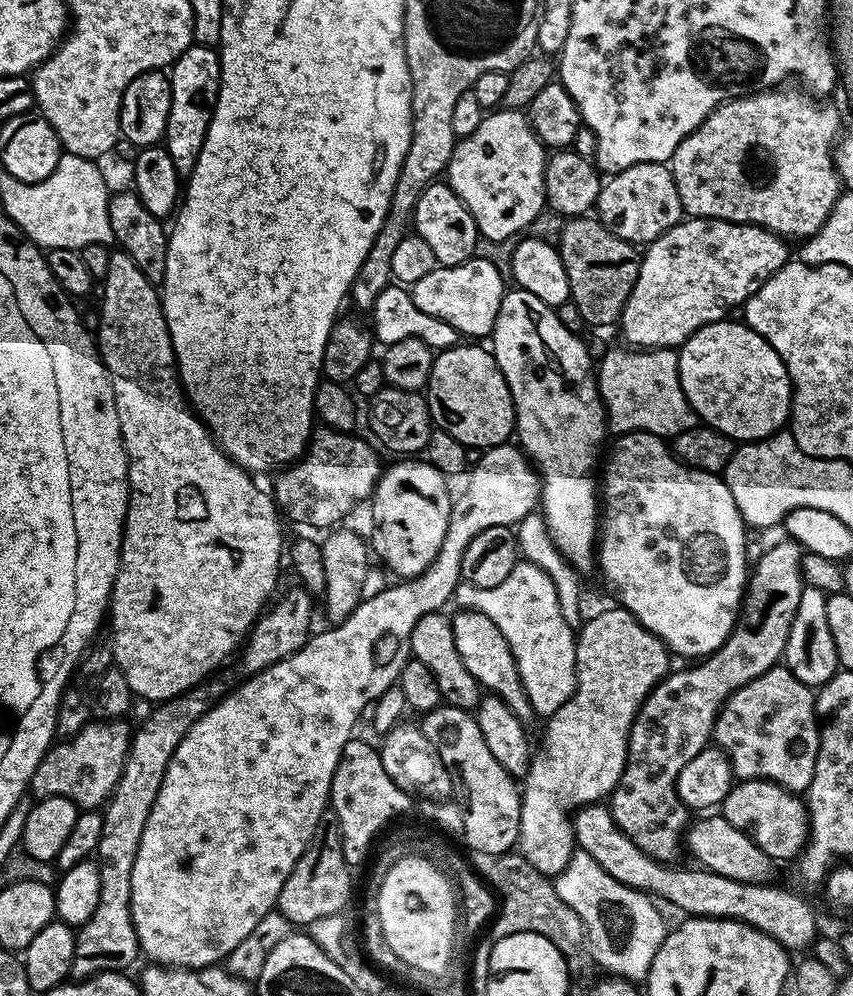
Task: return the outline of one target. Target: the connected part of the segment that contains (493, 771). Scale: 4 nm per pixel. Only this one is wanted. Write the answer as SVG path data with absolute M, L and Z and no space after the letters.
M441 706L432 712L423 713L422 716L422 731L424 737L428 740L428 745L433 748L440 755L440 763L446 766L446 770L453 776L462 787L464 787L464 800L462 799L462 809L464 813L464 830L462 833L462 840L465 840L470 847L476 852L481 852L487 858L495 858L502 856L505 853L511 853L517 847L520 838L520 793L522 791L521 785L518 783L517 777L510 775L506 770L502 770L502 765L494 759L494 754L490 754L490 749L486 747L486 738L482 738L482 730L478 730L478 722L475 715L471 711L463 708L450 708Z

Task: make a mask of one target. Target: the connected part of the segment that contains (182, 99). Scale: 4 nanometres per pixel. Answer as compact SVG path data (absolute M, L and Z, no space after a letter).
M198 43L182 53L170 65L172 82L172 101L170 102L170 118L164 131L163 143L168 149L170 158L174 158L177 172L187 174L192 171L194 162L198 162L198 154L202 150L202 142L206 138L206 130L210 126L212 109L220 93L220 53L216 48L207 48Z

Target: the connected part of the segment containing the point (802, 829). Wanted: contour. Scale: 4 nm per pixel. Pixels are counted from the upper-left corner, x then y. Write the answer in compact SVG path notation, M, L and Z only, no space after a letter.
M740 780L722 805L722 814L735 828L756 841L773 861L795 861L808 843L808 809L797 793L788 792L772 780Z

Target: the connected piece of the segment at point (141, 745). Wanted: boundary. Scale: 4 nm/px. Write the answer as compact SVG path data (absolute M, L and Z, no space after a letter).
M213 679L211 682L201 683L199 686L192 689L191 692L184 693L183 696L176 696L172 700L166 700L155 705L156 708L144 721L140 724L140 729L135 729L134 735L131 737L128 745L128 757L124 763L124 769L122 774L118 778L118 782L114 786L112 795L108 797L106 803L103 805L102 811L104 814L104 821L102 822L102 838L98 842L96 847L95 859L98 861L100 866L100 885L98 886L98 906L94 906L94 914L90 914L90 918L84 924L79 925L78 931L76 932L76 945L74 946L74 962L72 963L72 970L70 973L72 980L85 980L91 976L97 976L103 972L124 972L128 970L128 967L135 962L136 956L141 955L140 943L136 937L136 931L134 930L134 918L132 917L132 911L130 910L130 874L134 874L134 858L138 854L138 846L142 842L142 830L146 830L146 818L150 818L150 810L154 806L154 798L158 798L158 790L160 789L160 783L162 778L166 774L166 766L170 762L170 758L174 754L174 750L178 750L178 742L182 742L182 738L186 738L186 734L190 730L190 726L194 722L198 722L198 718L202 718L202 714L209 712L212 707L215 706L220 700L224 699L226 695L226 687L220 680Z

